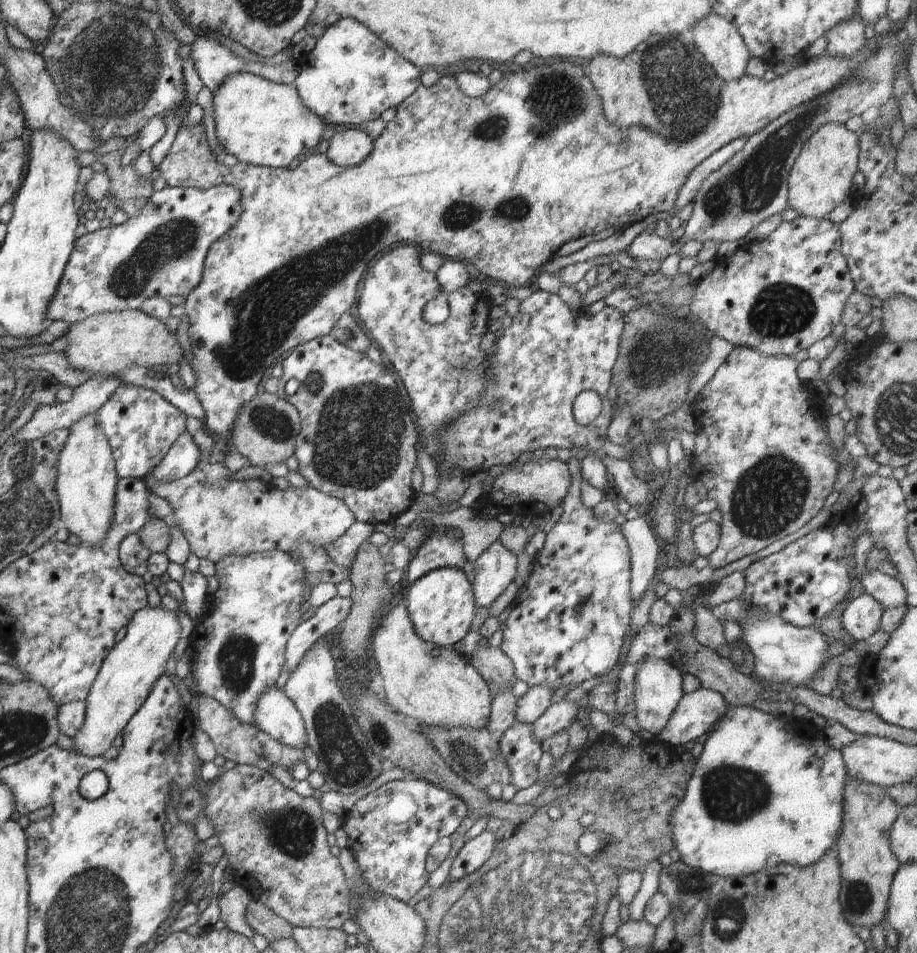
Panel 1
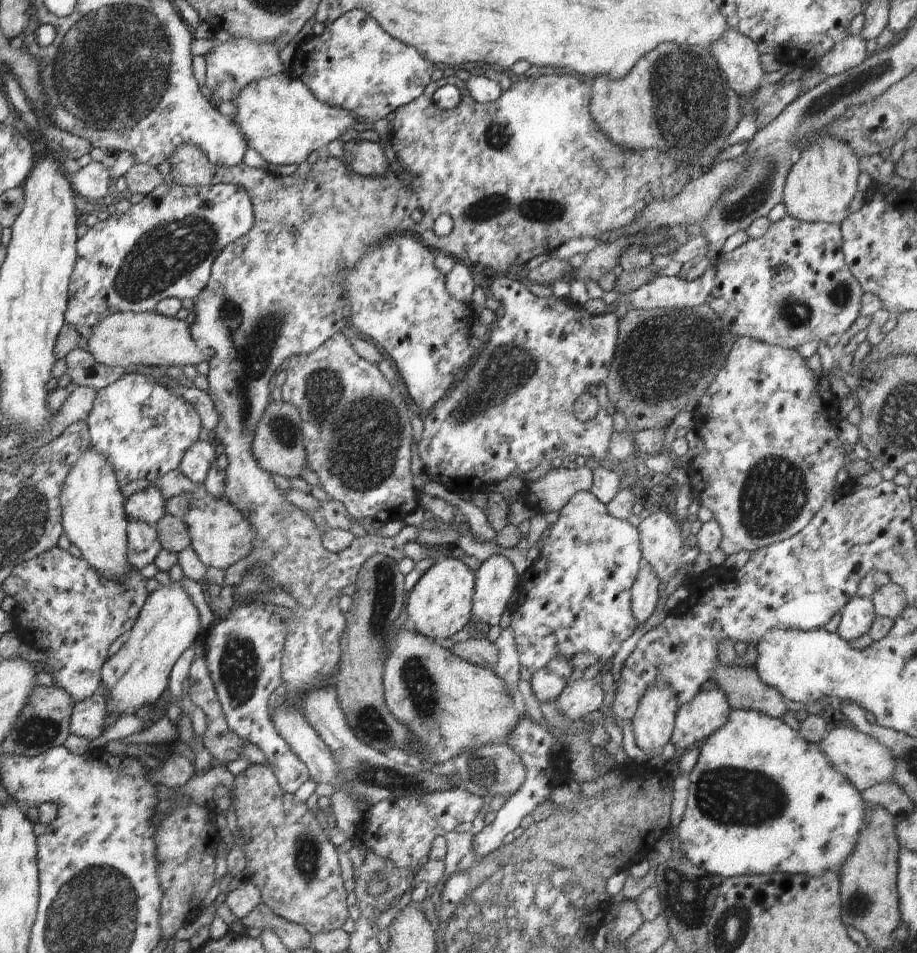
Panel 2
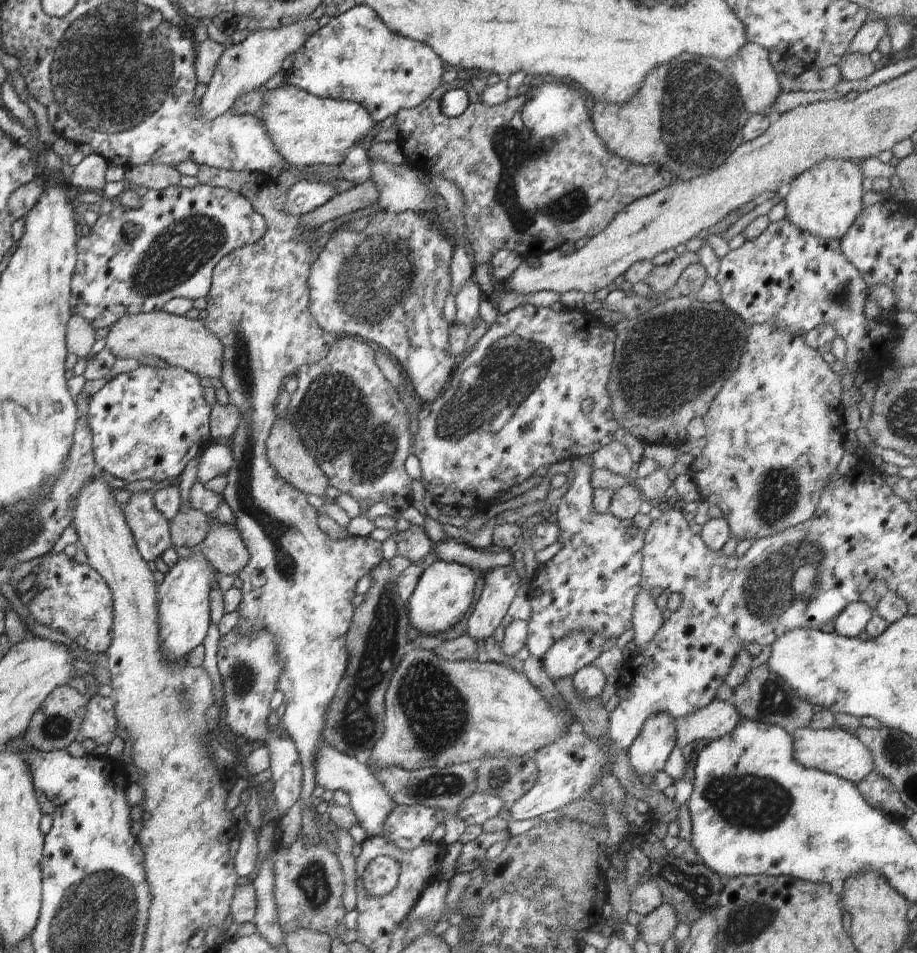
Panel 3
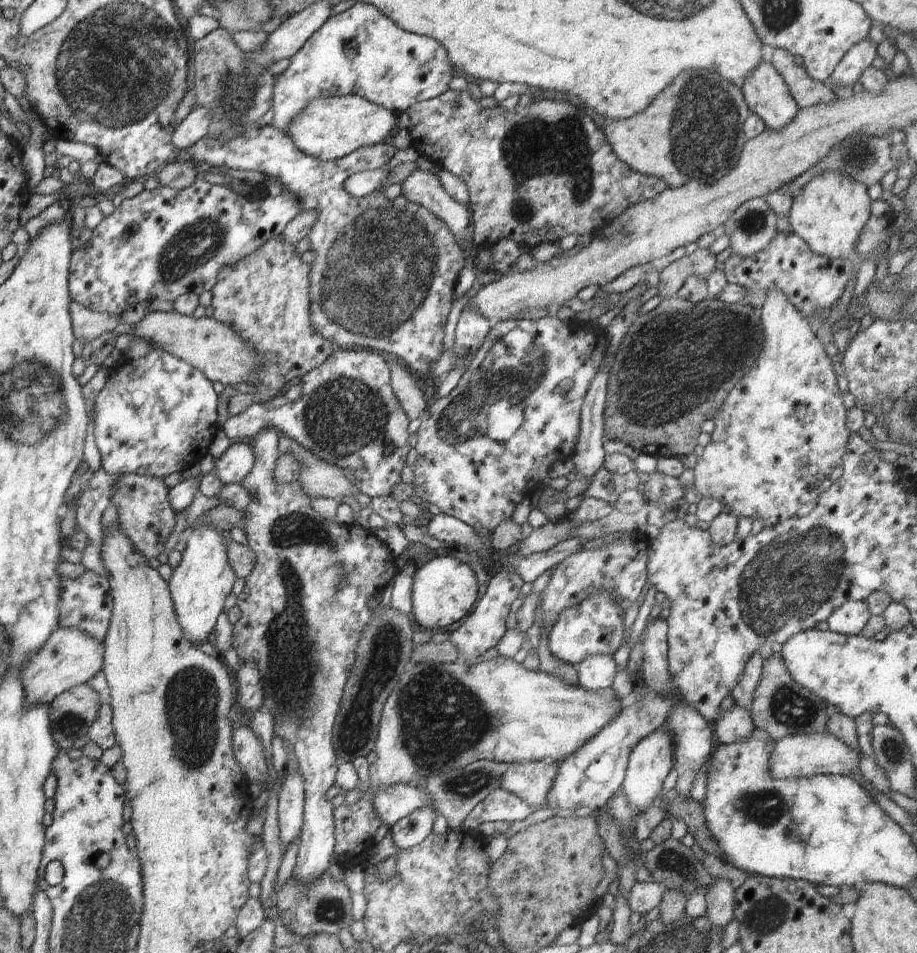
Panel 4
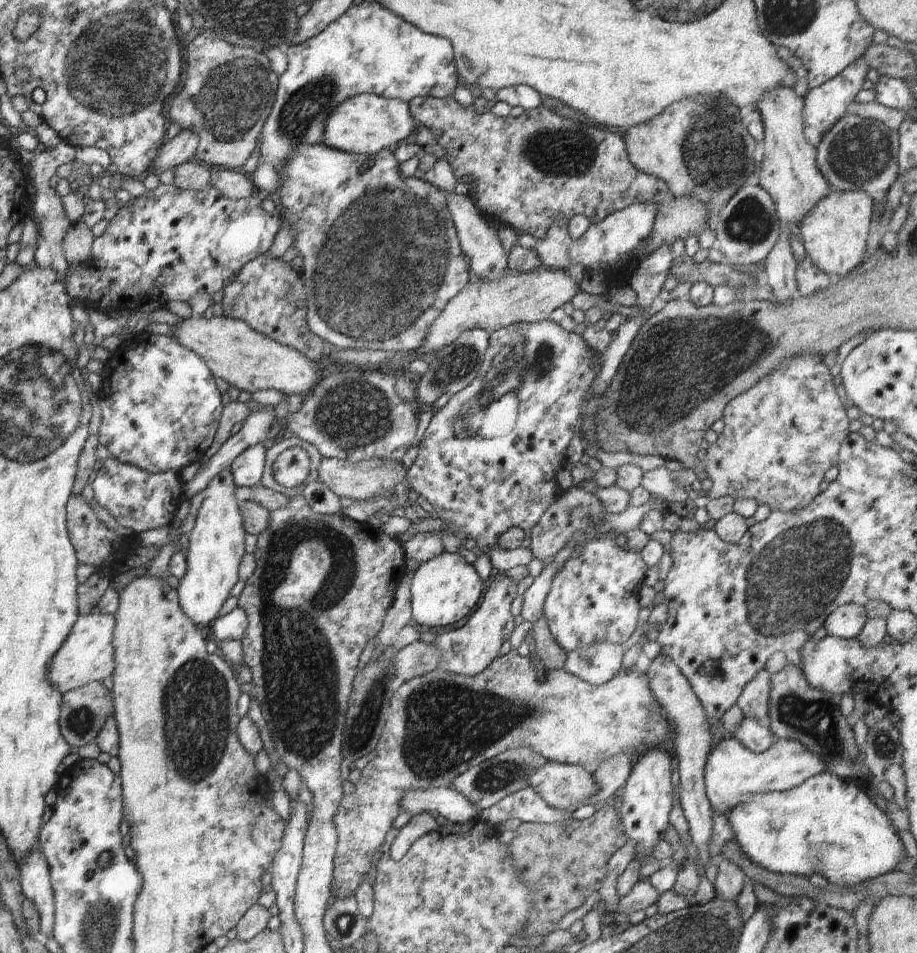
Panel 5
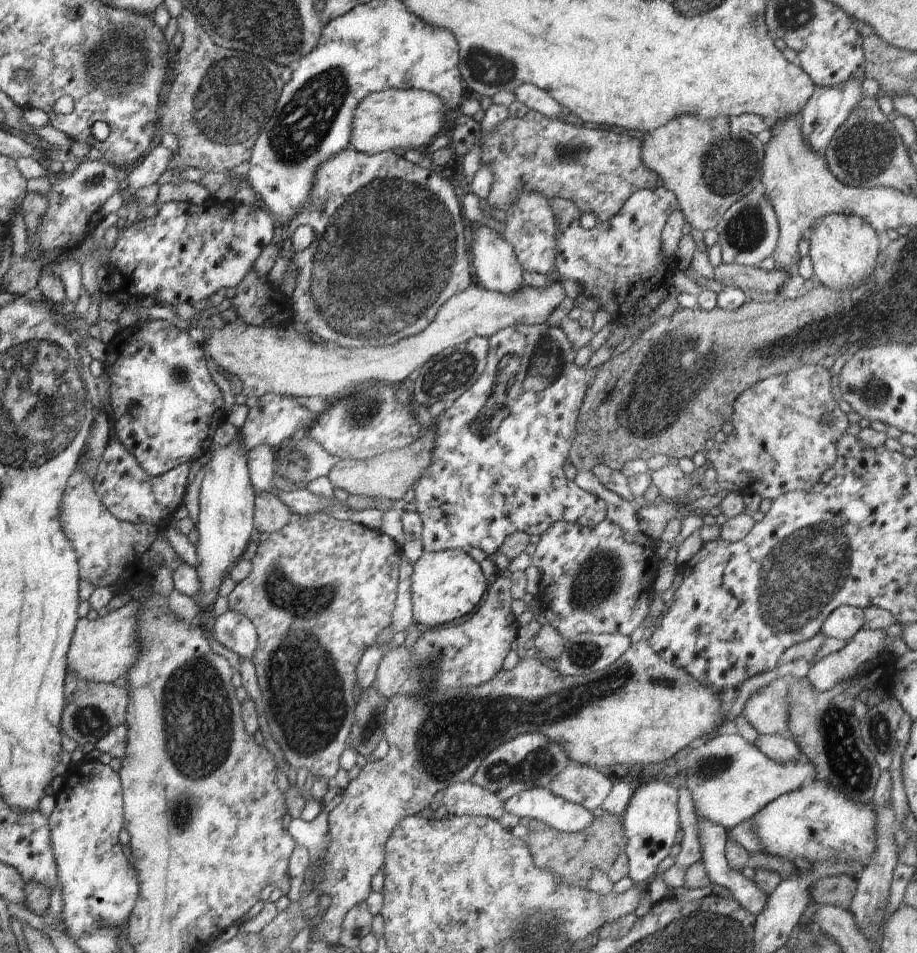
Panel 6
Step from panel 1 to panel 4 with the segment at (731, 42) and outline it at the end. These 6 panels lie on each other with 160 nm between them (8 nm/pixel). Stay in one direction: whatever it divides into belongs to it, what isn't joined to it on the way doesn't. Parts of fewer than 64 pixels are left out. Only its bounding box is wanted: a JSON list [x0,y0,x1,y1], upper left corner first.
[740,61,799,130]

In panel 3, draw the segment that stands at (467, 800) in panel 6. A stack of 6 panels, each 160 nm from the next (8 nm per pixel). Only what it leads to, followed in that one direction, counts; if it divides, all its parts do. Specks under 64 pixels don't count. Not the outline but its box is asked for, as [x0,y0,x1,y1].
[315,742,395,837]

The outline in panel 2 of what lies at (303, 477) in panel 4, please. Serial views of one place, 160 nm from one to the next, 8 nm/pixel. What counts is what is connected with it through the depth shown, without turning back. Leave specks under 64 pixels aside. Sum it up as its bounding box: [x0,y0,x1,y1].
[251,400,307,478]

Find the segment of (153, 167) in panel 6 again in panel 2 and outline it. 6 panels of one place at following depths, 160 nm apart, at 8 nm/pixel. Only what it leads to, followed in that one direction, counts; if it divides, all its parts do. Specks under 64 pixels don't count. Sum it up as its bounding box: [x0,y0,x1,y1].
[204,39,291,106]

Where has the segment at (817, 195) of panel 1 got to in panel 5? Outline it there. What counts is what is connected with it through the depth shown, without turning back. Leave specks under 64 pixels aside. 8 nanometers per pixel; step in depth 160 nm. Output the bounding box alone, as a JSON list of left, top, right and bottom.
[799,189,873,279]

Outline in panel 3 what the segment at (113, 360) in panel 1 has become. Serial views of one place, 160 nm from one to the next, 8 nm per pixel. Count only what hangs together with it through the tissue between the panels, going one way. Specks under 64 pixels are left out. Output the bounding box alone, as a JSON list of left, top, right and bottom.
[105,310,223,378]

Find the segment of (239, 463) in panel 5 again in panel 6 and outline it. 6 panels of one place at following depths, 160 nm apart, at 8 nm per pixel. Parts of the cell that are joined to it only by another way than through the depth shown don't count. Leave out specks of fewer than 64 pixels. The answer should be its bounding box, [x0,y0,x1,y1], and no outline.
[246,445,275,493]

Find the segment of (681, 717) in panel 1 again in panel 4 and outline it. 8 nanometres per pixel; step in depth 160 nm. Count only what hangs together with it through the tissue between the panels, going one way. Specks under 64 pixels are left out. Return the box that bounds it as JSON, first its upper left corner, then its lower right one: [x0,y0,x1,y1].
[711,705,755,745]

